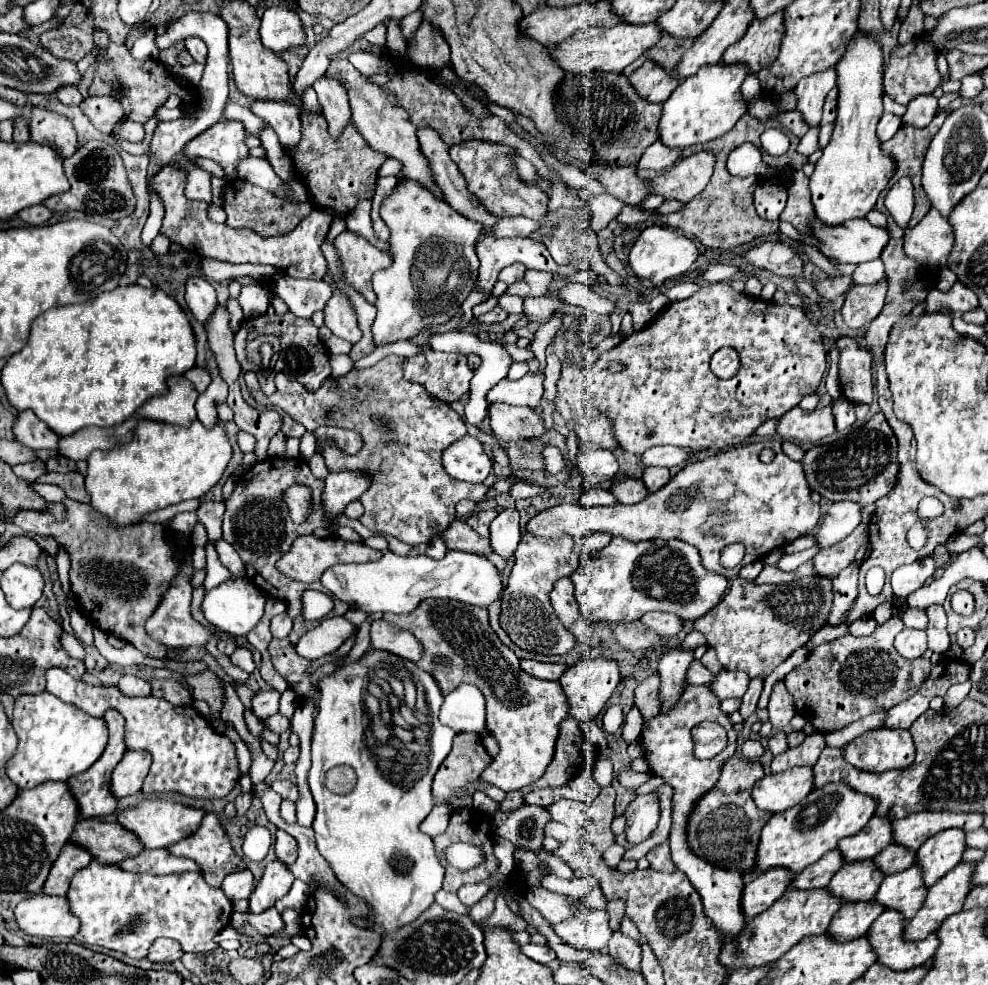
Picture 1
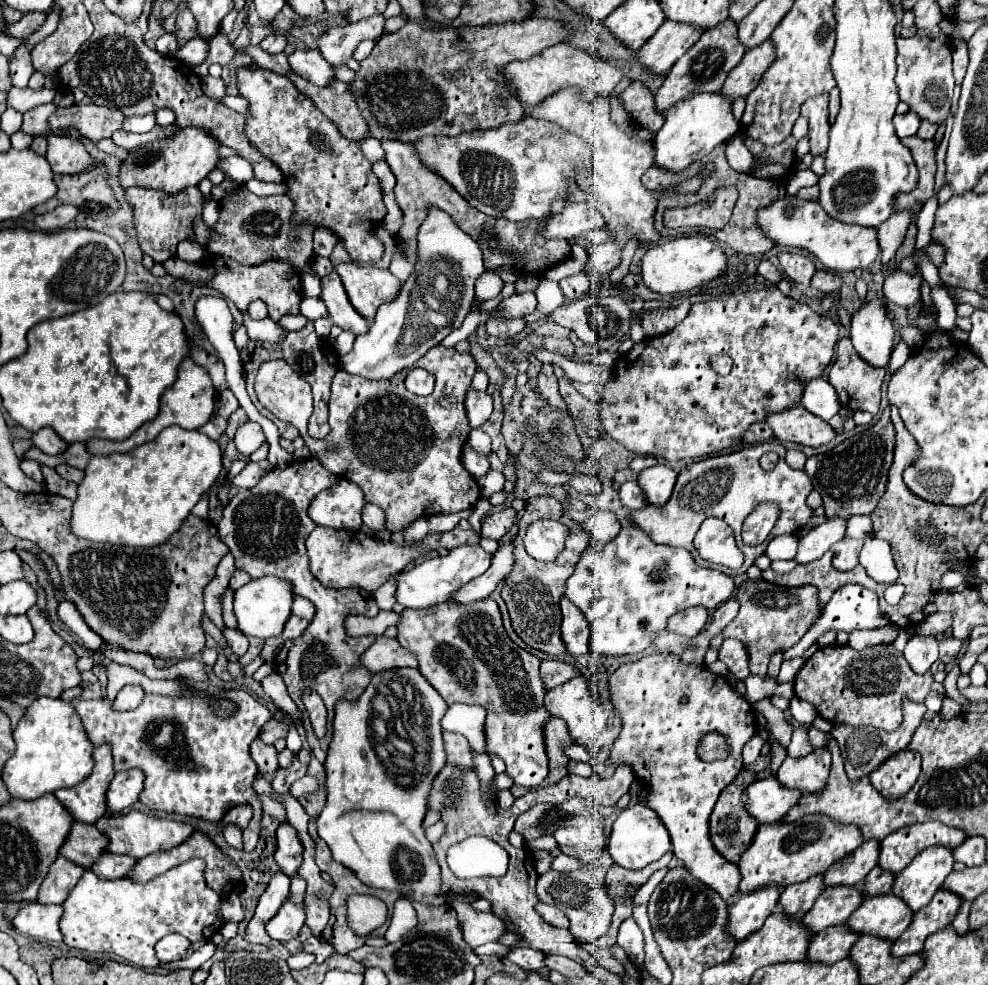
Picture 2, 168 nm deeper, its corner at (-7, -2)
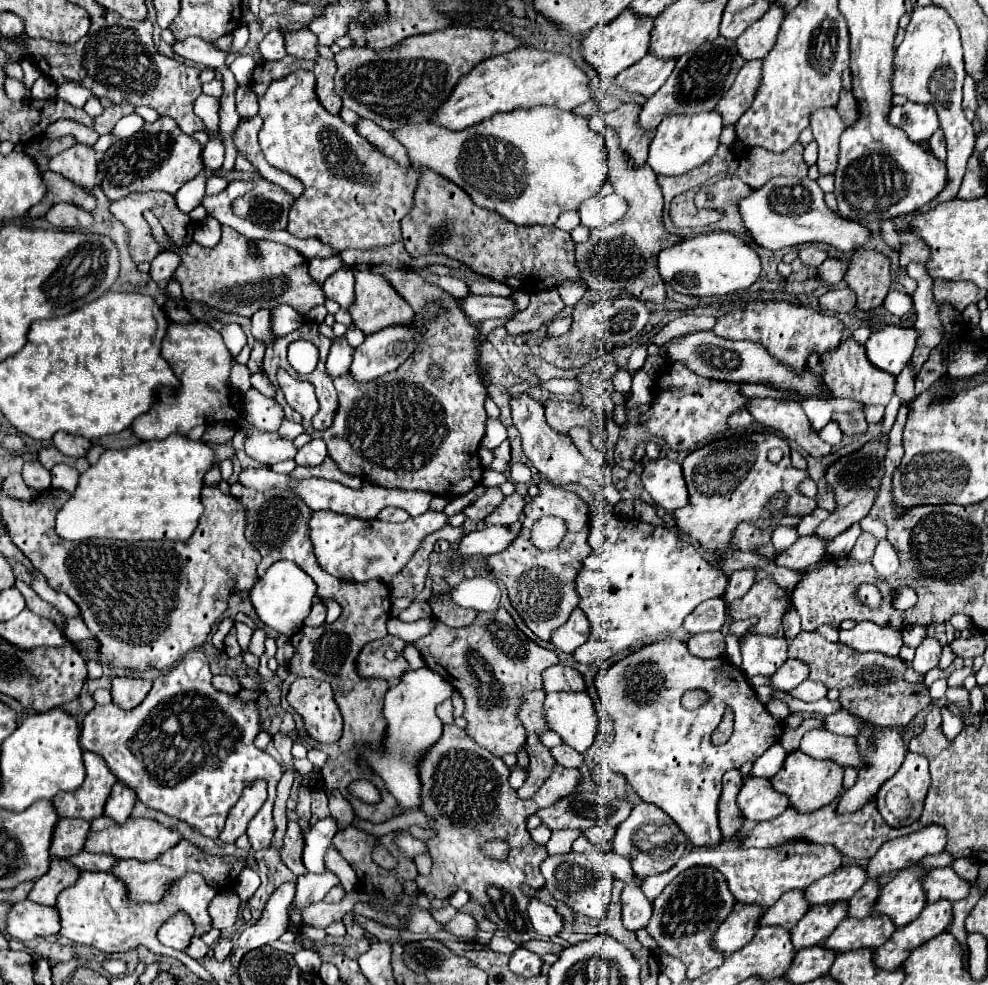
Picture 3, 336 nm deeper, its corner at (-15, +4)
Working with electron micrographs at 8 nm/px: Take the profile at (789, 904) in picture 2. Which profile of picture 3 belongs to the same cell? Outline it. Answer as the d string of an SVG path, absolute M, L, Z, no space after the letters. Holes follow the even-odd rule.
M790 891L784 893L780 901L776 901L776 905L772 905L768 911L762 913L758 925L778 925L790 931L808 909L810 907L804 901L804 891Z

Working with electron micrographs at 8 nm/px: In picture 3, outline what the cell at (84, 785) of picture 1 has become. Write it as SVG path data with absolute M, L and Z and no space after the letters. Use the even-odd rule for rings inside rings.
M84 751L82 755L84 767L86 767L86 779L84 783L70 793L58 793L52 799L52 805L56 807L58 817L80 817L80 819L96 819L104 813L104 803L110 795L112 785L116 783L116 777L110 773L108 765L90 751Z

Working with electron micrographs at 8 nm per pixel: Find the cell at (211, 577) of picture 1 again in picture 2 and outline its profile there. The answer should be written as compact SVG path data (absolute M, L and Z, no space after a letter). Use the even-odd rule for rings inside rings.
M226 627L222 631L223 636L226 638L227 643L232 649L232 652L240 658L243 656L249 647L248 638L240 631L230 630Z

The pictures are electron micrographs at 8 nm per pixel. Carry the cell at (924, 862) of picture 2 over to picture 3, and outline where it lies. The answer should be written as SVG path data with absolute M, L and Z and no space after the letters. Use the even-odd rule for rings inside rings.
M916 865L900 871L884 889L880 889L872 913L890 917L896 927L914 921L926 905L926 895L920 883L922 875L926 875L926 871Z

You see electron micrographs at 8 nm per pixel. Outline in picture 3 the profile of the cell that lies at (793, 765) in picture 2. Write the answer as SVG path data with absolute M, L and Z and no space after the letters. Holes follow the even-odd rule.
M798 749L786 757L782 769L770 779L770 783L778 793L788 797L792 809L796 809L798 813L812 813L824 805L830 805L832 801L836 801L836 797L842 795L844 791L842 777L844 777L844 769L838 763L812 759L810 755Z

